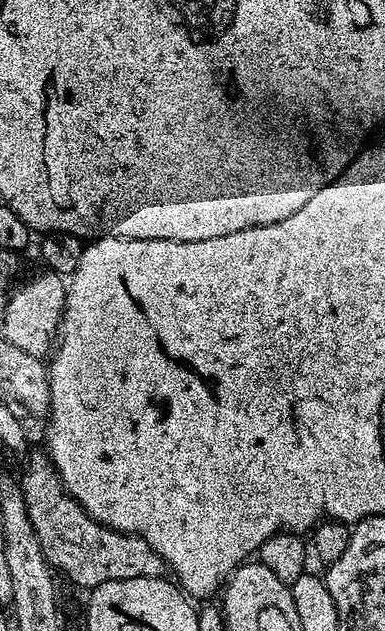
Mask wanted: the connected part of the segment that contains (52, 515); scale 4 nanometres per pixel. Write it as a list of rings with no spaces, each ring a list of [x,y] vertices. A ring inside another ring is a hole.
[[[40,453],[36,459],[30,459],[26,460],[27,468],[24,469],[23,480],[21,480],[23,500],[29,513],[29,521],[33,521],[33,529],[43,546],[43,555],[60,576],[63,574],[69,582],[76,583],[84,589],[90,589],[97,585],[105,585],[105,581],[125,581],[133,577],[158,579],[164,574],[165,564],[162,557],[144,539],[139,535],[126,535],[123,531],[114,531],[111,527],[98,523],[81,506],[79,500],[73,498],[63,488],[63,482],[59,480],[59,474],[55,471],[55,464],[46,454]]]

